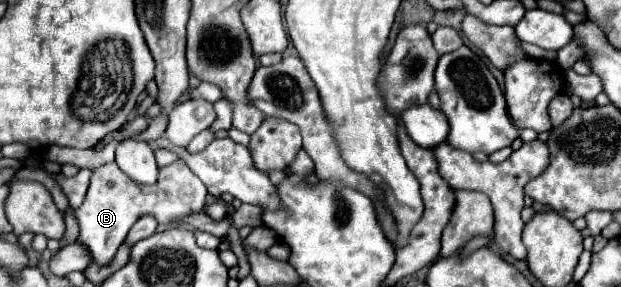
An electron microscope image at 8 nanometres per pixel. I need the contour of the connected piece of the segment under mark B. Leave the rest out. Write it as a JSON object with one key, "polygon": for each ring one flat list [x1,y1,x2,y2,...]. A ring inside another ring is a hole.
{"polygon":[[183,160,173,162,159,170,159,180,153,186,143,186,131,182,115,162,103,164,97,170,93,170,91,184,85,196,85,202,81,208,77,208,73,214,79,222,79,242,87,248,91,248,93,260,99,266,111,264,119,244,127,238,129,228,143,216,153,214,159,224,169,224,177,218,183,218,193,212,201,212,207,202,207,188,203,182,187,168]]}

